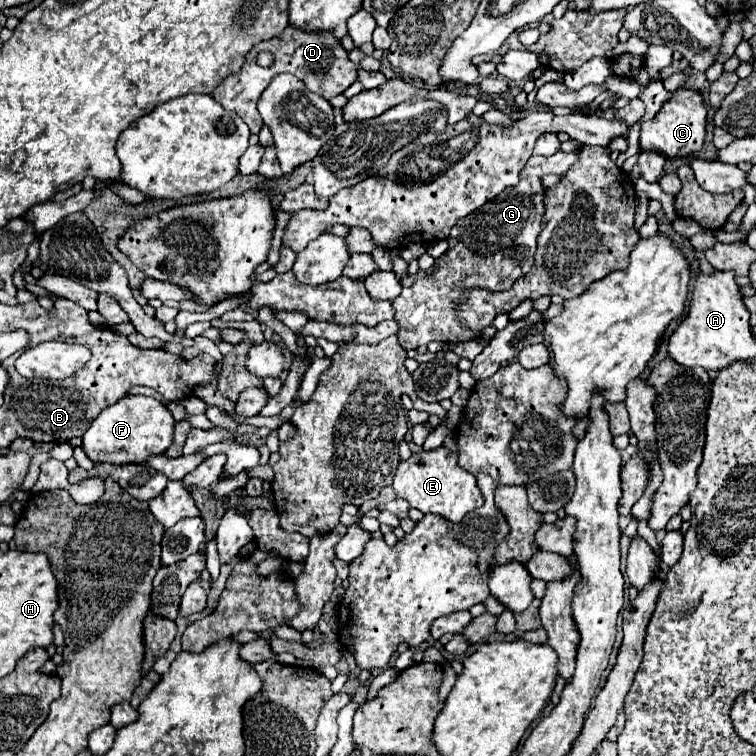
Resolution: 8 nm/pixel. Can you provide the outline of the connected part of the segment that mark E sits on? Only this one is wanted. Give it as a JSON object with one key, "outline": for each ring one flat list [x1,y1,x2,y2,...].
{"outline":[[438,446,434,450,422,450,412,454,408,460,402,460,394,474,392,488,396,490,398,498,408,500,412,508,418,508,424,514,426,512,440,514,450,522,460,522,470,510,482,506,484,502,474,476,462,470,458,466,456,452,444,446]]}

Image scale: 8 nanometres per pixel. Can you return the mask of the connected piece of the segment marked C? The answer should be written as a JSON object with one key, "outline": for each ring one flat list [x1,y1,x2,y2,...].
{"outline":[[678,88,662,110,648,122,642,122,640,150,658,152,666,158,686,158,696,154,706,142,706,106,698,90]]}

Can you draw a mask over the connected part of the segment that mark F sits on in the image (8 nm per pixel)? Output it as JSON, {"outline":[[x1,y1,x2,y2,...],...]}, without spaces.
{"outline":[[124,396,116,404,104,408,98,418,82,436,82,448,92,462,112,462,112,464,144,464,152,454,164,454,172,444,174,418,170,410,148,396]]}

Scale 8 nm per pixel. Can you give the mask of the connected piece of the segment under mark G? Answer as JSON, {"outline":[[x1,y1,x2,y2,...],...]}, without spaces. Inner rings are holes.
{"outline":[[556,152,550,158,532,156,520,172,522,184,506,188,506,192,500,192,494,200,490,200,490,204,484,204,478,212,458,220,448,236,448,250,434,262,434,266,402,278,402,294,394,300,394,320,400,324,398,340,402,348,422,348,432,340,450,344,480,338,488,340,494,336,494,324,486,326,484,332,470,332,470,328,464,328,462,320,454,316,454,308,466,300,466,296,462,296,462,288,488,288,492,292,502,292,510,290,522,274,530,272,538,232,542,228,542,216,546,212,542,176,566,174,576,160,578,152],[458,284,462,284,462,288,458,288]]}

